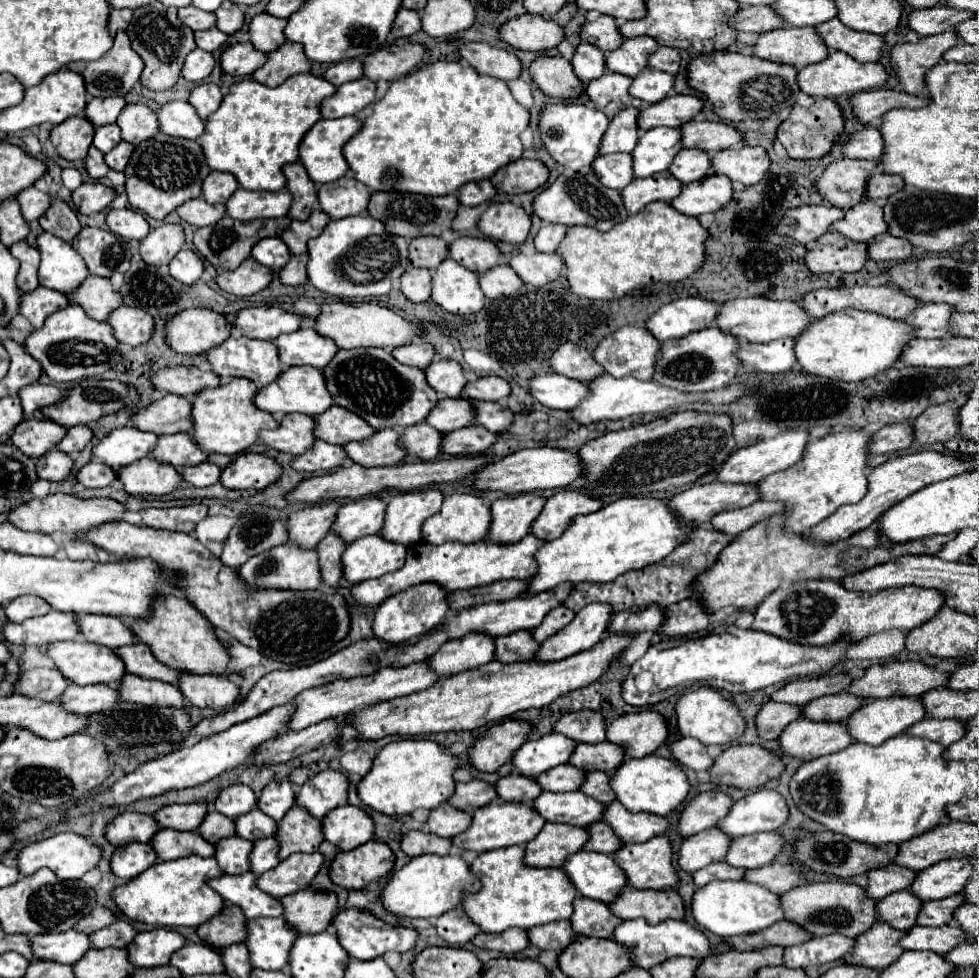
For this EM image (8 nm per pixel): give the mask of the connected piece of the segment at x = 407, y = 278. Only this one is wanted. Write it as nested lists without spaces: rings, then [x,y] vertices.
[[[412,268],[402,274],[400,290],[412,302],[426,302],[432,292],[432,272],[426,268]]]

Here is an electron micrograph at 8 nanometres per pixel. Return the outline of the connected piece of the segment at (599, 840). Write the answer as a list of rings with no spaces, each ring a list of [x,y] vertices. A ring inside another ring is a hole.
[[[596,822],[592,826],[588,826],[590,832],[590,840],[584,846],[586,850],[594,850],[594,852],[606,852],[606,854],[614,854],[616,850],[622,848],[620,838],[616,838],[612,834],[612,828],[606,826],[604,822]]]

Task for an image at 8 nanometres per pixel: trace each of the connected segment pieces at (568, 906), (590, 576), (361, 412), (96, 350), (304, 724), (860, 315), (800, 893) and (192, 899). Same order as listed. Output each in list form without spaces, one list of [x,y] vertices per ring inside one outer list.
[[[508,846],[480,854],[470,866],[482,880],[478,894],[466,896],[462,908],[478,924],[482,932],[503,932],[508,928],[532,928],[568,920],[572,916],[572,900],[576,888],[562,868],[530,868],[524,864],[526,846]]]
[[[620,498],[594,514],[572,518],[560,538],[544,542],[536,552],[538,570],[528,580],[524,594],[554,590],[562,582],[612,582],[612,578],[628,570],[640,570],[650,562],[660,562],[660,558],[666,558],[688,534],[688,526],[680,526],[676,514],[668,510],[666,500]]]
[[[382,348],[338,350],[334,360],[324,368],[324,376],[334,402],[356,412],[374,430],[404,430],[412,424],[420,424],[438,402],[438,394],[428,386],[424,370],[396,362],[396,358]]]
[[[74,304],[48,316],[46,324],[28,336],[26,352],[42,364],[44,372],[54,382],[74,382],[82,378],[98,378],[106,370],[122,362],[120,342],[114,338],[112,326],[108,322],[98,322],[90,318],[80,306],[74,306]]]
[[[424,660],[424,662],[412,664],[412,666],[384,668],[384,670],[378,670],[374,674],[370,674],[370,676],[338,680],[338,682],[330,682],[330,684],[324,684],[324,686],[316,686],[312,690],[304,690],[294,700],[296,704],[294,704],[292,718],[288,722],[288,730],[304,730],[304,728],[308,728],[312,724],[318,724],[322,720],[346,716],[346,714],[362,710],[366,706],[372,706],[372,704],[378,704],[378,702],[384,702],[384,700],[392,700],[392,698],[398,698],[398,696],[406,696],[406,694],[430,688],[436,680],[438,680],[438,676],[426,666],[426,660]]]
[[[848,308],[812,322],[812,326],[808,326],[808,330],[796,338],[794,352],[798,366],[808,374],[860,382],[892,368],[914,338],[914,328],[904,320],[892,320],[880,314]]]
[[[818,882],[792,888],[782,896],[782,906],[786,910],[786,920],[800,924],[814,936],[844,934],[856,938],[864,934],[874,922],[878,922],[876,900],[868,898],[864,888],[852,882]]]
[[[186,856],[170,862],[158,862],[136,880],[114,890],[114,902],[120,910],[136,922],[158,924],[166,928],[174,926],[200,926],[202,922],[214,918],[224,908],[224,900],[208,886],[208,878],[218,878],[222,874],[216,858]]]

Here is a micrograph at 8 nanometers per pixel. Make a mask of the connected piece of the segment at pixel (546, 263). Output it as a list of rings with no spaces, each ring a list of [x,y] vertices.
[[[536,252],[532,256],[516,254],[512,256],[510,266],[526,284],[544,286],[560,276],[564,268],[564,260],[560,254],[542,254],[542,252]]]

